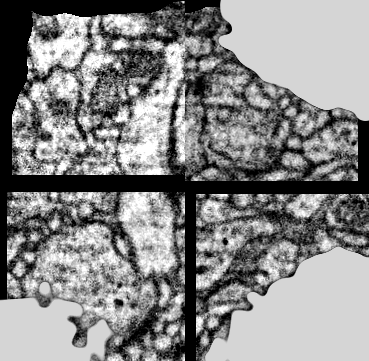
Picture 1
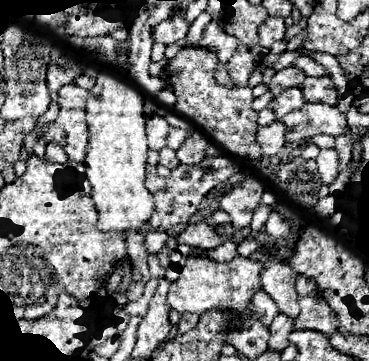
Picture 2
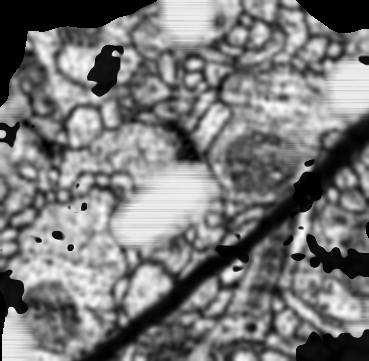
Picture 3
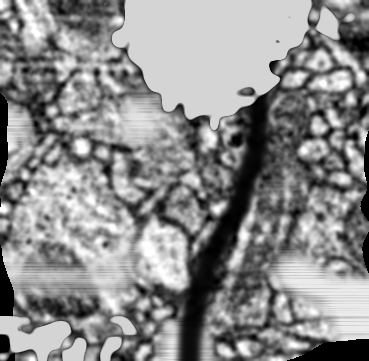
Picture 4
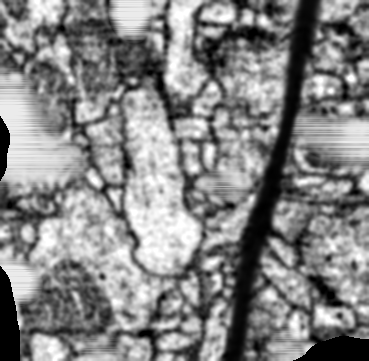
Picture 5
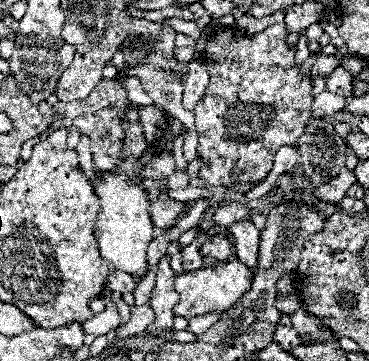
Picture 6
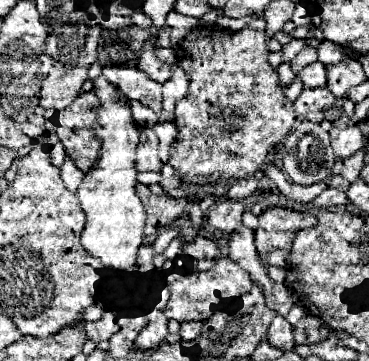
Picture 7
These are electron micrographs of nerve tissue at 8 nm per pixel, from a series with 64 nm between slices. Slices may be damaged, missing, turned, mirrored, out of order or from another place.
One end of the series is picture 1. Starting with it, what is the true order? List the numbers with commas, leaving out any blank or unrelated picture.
1, 2, 5, 7, 6, 4, 3

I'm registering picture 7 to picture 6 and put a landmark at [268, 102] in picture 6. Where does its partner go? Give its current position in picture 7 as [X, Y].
[251, 99]

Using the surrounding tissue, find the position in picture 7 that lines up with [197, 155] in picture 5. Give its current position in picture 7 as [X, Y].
[155, 146]

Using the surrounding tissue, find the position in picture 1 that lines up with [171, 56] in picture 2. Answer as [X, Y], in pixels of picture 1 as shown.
[203, 71]

